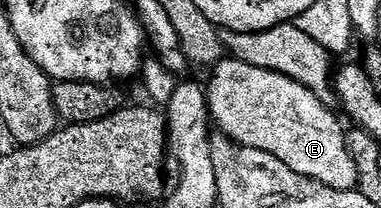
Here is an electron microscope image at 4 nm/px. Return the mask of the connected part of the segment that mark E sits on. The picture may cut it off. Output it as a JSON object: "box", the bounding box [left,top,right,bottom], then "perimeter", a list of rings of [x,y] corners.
{"box":[206,56,360,190],"perimeter":[[[224,56],[210,74],[211,86],[206,87],[207,103],[211,106],[211,121],[217,127],[218,133],[229,135],[234,142],[242,146],[269,152],[269,156],[277,156],[277,160],[293,168],[293,172],[329,188],[353,190],[360,185],[359,166],[347,147],[347,134],[339,123],[340,115],[335,115],[323,103],[324,99],[320,95],[289,76],[281,76],[265,68],[253,68],[253,64],[245,64],[240,58],[230,56]]]}

